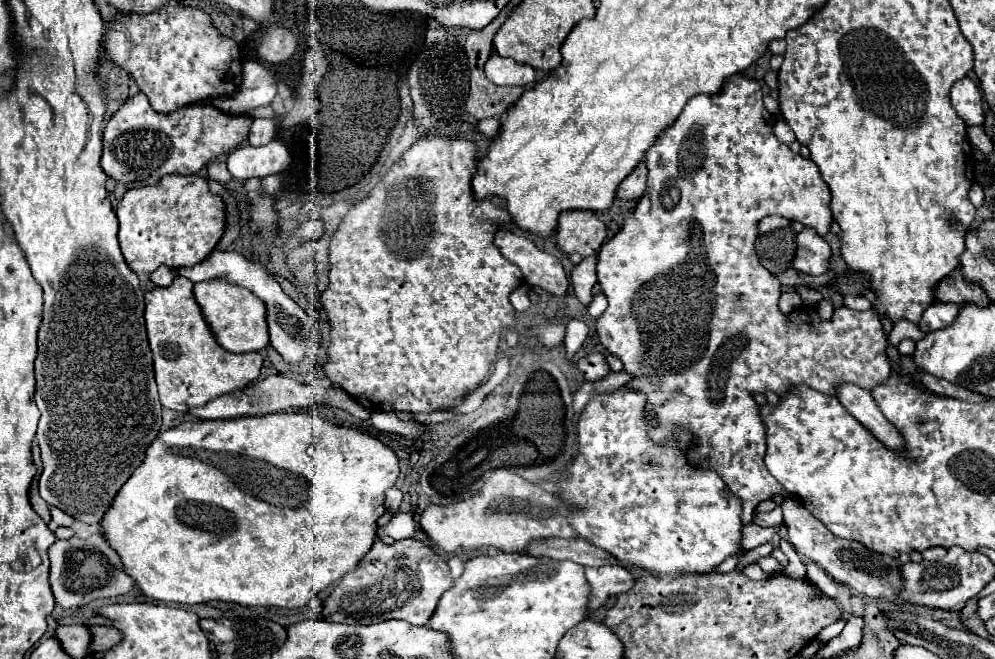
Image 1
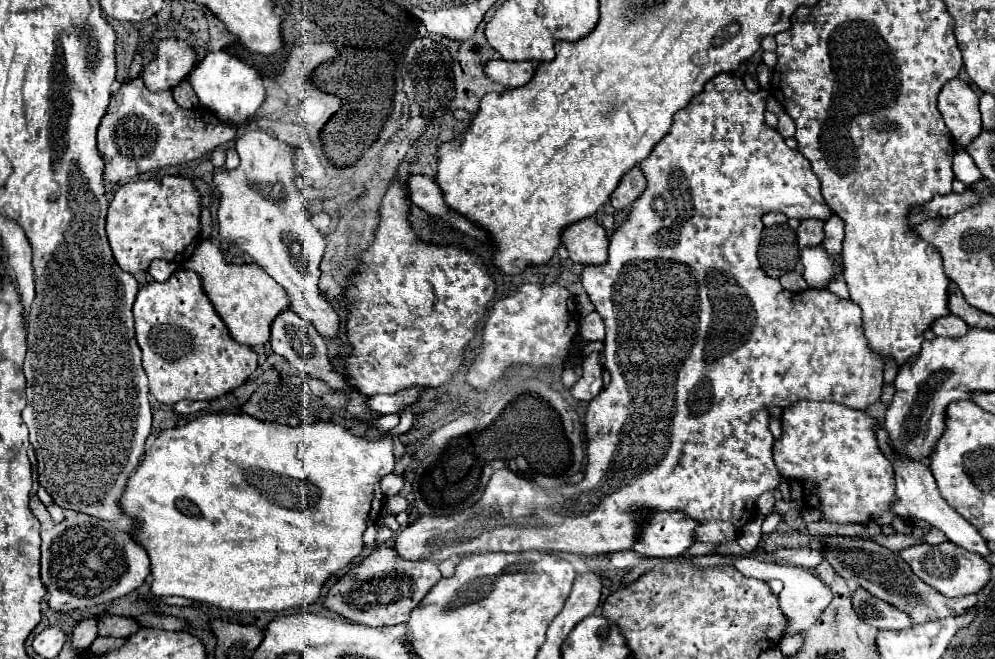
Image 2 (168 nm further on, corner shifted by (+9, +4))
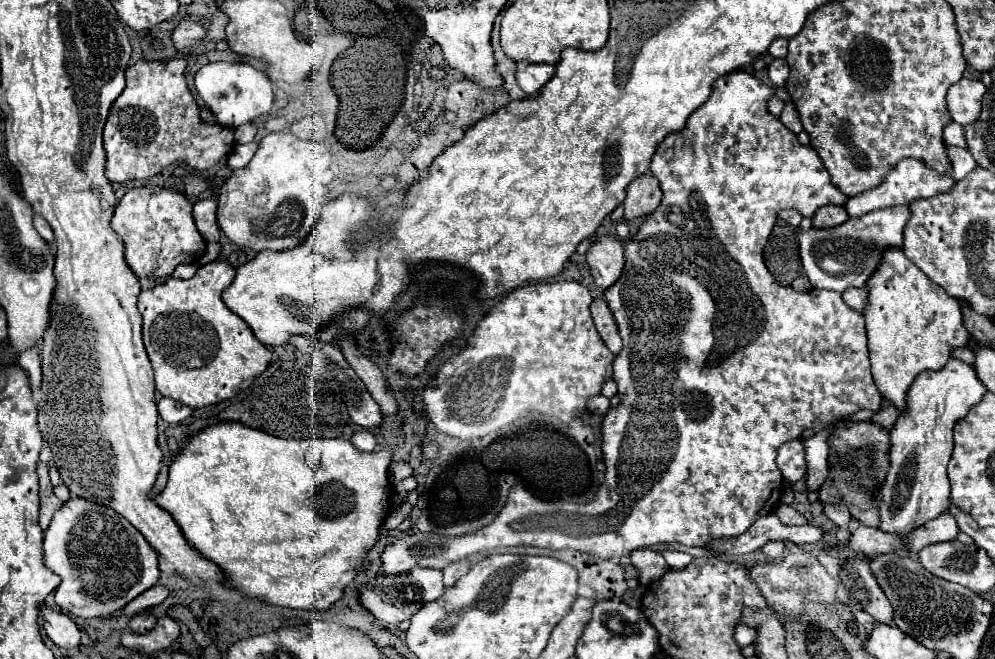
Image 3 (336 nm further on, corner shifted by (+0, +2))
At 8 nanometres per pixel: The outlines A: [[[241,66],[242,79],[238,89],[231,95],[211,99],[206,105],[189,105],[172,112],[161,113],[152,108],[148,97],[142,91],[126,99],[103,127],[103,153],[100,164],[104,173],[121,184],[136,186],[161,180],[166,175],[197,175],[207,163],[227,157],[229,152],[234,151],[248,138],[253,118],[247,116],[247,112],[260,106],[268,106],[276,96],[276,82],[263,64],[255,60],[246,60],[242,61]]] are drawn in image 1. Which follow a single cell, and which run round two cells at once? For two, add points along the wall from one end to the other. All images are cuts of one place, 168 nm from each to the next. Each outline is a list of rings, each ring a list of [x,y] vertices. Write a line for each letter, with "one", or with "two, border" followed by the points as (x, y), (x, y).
A: two, border (209, 102), (226, 113), (245, 115)

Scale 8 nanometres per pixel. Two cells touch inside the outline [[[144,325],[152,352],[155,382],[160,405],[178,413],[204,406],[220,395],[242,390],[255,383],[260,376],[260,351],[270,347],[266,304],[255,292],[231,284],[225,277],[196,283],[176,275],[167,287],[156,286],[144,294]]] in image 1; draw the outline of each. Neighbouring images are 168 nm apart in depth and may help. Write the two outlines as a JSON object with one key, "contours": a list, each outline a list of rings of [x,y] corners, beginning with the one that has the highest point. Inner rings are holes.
{"contours":[[[[176,275],[167,287],[156,286],[153,290],[145,291],[144,294],[144,325],[153,357],[159,402],[164,408],[181,414],[188,413],[190,408],[204,406],[220,395],[242,390],[251,383],[255,383],[263,366],[260,353],[233,353],[220,346],[195,298],[194,286],[195,284],[190,279]]],[[[216,277],[198,282],[193,289],[203,316],[208,321],[217,342],[220,343],[222,348],[233,353],[260,353],[263,348],[268,349],[270,347],[266,304],[262,298],[256,296],[255,292],[242,286],[231,284],[225,277]]]]}

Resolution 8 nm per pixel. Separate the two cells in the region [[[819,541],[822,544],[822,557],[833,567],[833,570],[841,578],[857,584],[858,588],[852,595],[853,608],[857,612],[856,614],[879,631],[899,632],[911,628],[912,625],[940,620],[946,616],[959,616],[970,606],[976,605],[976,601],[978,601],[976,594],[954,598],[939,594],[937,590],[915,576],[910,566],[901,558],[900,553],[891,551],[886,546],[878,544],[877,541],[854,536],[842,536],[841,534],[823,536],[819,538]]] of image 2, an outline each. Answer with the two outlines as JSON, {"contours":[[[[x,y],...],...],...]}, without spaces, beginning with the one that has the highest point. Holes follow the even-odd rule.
{"contours":[[[[841,534],[823,536],[819,541],[822,544],[822,557],[841,578],[855,582],[872,596],[896,606],[898,610],[903,610],[911,617],[914,625],[940,620],[946,616],[959,616],[978,601],[976,594],[954,598],[939,594],[937,590],[915,576],[900,553],[891,551],[877,541]]],[[[858,587],[852,595],[853,608],[860,619],[875,626],[879,631],[899,632],[914,625],[906,612],[869,594],[867,590]]]]}

